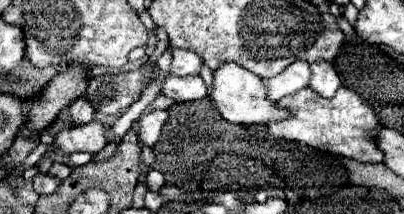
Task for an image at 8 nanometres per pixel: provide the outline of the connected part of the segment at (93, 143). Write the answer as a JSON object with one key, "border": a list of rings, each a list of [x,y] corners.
{"border":[[[100,122],[70,126],[66,130],[60,130],[54,136],[54,142],[50,144],[48,152],[38,162],[38,170],[42,174],[46,174],[50,170],[50,166],[54,164],[54,154],[64,154],[64,156],[70,156],[74,152],[96,154],[106,144],[108,144],[106,132],[104,132],[104,126]]]}

